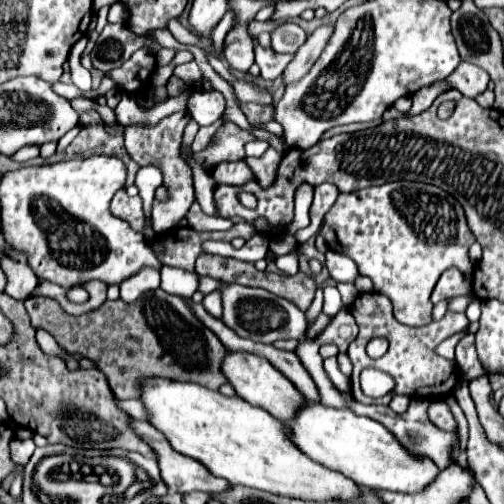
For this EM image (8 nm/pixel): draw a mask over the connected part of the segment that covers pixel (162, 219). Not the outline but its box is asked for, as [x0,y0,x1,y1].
[125,113,195,233]

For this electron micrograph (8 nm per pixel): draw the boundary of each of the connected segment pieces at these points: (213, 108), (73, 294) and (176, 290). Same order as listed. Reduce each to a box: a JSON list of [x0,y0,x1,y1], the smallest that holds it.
[[187,89,225,125],[67,285,89,303],[161,267,197,297]]

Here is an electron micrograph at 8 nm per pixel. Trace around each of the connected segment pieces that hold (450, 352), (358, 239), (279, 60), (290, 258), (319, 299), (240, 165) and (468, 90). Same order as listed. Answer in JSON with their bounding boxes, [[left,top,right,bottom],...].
[[437,335,461,361],[319,181,475,327],[255,45,293,81],[277,253,297,275],[306,288,323,323],[211,161,255,185],[445,61,489,99]]

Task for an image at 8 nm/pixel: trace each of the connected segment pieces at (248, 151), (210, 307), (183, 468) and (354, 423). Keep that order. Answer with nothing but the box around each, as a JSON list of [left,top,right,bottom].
[[245,141,269,157],[203,291,221,317],[127,399,231,495],[287,403,441,493]]

